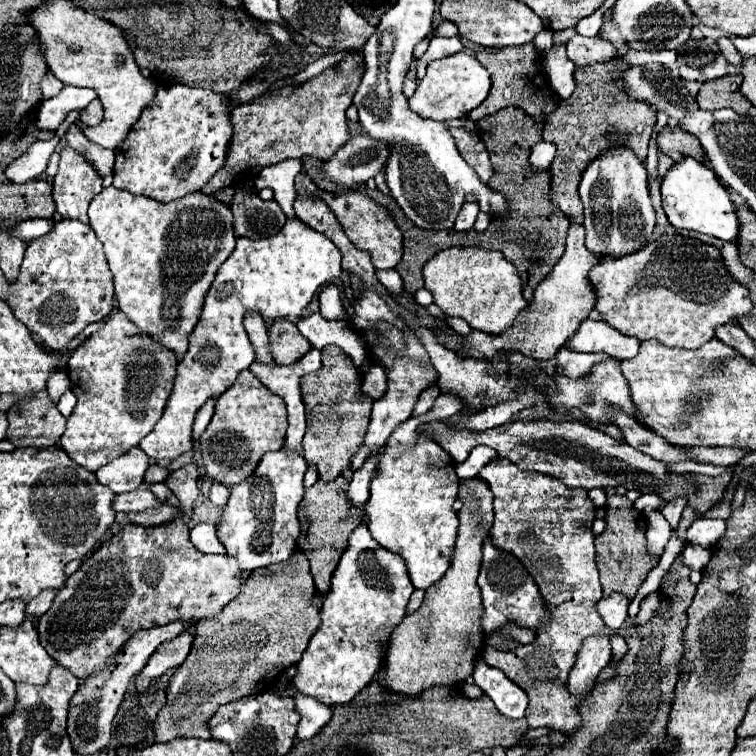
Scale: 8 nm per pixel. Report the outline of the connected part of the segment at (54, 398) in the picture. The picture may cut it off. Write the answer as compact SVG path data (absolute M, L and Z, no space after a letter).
M63 370L51 374L51 378L49 378L49 382L47 382L47 394L51 396L51 402L53 402L53 404L57 404L59 398L61 398L61 394L67 392L69 388L71 388L69 376L67 376Z

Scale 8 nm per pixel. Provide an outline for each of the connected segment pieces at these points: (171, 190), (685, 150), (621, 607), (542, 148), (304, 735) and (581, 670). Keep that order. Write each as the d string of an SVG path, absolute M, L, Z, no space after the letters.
M185 84L161 86L155 98L145 106L143 114L139 116L139 122L133 124L127 138L115 150L117 160L113 186L131 194L153 198L157 202L171 202L191 192L199 192L217 174L217 170L223 168L227 160L227 148L233 138L233 126L229 120L233 106L235 104L227 94L213 92L207 88L191 88Z
M675 124L673 126L665 126L657 134L657 146L659 146L659 152L671 156L673 160L681 160L685 156L691 156L691 158L703 162L703 158L705 158L697 136L681 130Z
M613 594L611 598L603 598L599 602L599 612L603 614L605 624L613 630L621 628L623 622L627 620L627 608L629 608L629 602L621 594Z
M539 142L533 146L533 152L531 152L531 164L535 168L549 168L551 166L551 160L555 157L555 146L549 142Z
M295 696L295 706L297 712L301 714L301 722L297 728L297 736L299 740L311 740L315 738L321 728L331 720L331 708L327 708L325 704L319 704L317 700L311 700L311 696Z
M591 636L583 642L583 648L579 650L577 662L573 670L569 672L567 690L571 696L587 698L591 694L591 688L597 680L597 674L601 668L605 668L611 660L611 646L607 636Z

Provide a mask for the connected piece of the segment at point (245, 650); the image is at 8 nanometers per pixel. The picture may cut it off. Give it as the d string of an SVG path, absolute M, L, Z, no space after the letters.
M295 552L295 556L291 556L291 560L285 560L283 564L275 564L251 572L243 580L239 596L231 604L227 604L227 608L223 608L213 618L201 620L201 624L195 626L197 636L193 640L193 648L187 660L181 666L177 666L175 674L169 680L167 702L155 720L155 740L165 742L165 740L189 738L189 736L211 738L207 724L213 718L213 714L219 710L219 706L225 706L245 696L255 696L259 692L273 690L275 688L273 684L279 680L285 668L299 662L301 654L307 648L307 642L321 624L319 608L311 604L315 592L317 588L309 574L309 560L303 552Z

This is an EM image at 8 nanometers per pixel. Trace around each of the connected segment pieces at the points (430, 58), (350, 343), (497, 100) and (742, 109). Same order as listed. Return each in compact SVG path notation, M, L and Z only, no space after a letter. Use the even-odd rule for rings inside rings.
M433 36L431 42L429 42L429 50L419 58L419 66L417 66L417 78L421 78L423 74L426 74L427 64L437 60L437 58L443 58L443 56L449 56L449 54L455 54L455 52L461 52L465 46L461 44L459 36L455 38L441 38L441 36Z
M319 312L305 316L297 322L299 332L311 342L313 348L325 348L329 344L339 346L355 364L361 374L367 374L371 362L367 360L367 352L363 350L363 342L359 340L357 332L347 328L343 320L323 320Z
M525 42L521 46L507 46L499 48L499 52L487 52L487 50L477 50L475 52L477 60L491 72L493 86L489 90L489 96L479 104L475 110L469 112L469 118L479 120L489 114L495 114L501 108L507 106L517 106L517 108L527 108L527 114L533 116L539 122L545 122L547 116L557 108L559 98L547 84L547 76L543 70L543 64L539 62L543 56L535 50L535 42Z
M741 74L723 76L719 80L709 80L701 86L697 94L697 104L701 110L721 110L721 108L733 108L739 114L747 114L751 108L751 102L739 92L739 86L743 82Z

